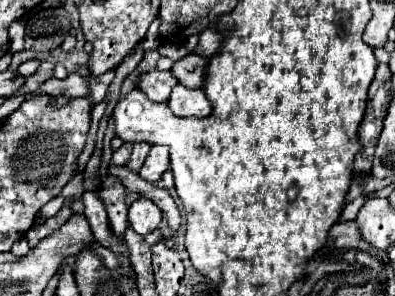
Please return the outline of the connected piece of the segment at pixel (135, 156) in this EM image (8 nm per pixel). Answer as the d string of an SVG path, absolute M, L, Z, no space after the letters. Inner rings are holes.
M133 144L133 152L131 152L131 158L129 158L129 164L125 166L127 170L139 174L143 162L145 162L145 156L149 152L149 144Z

